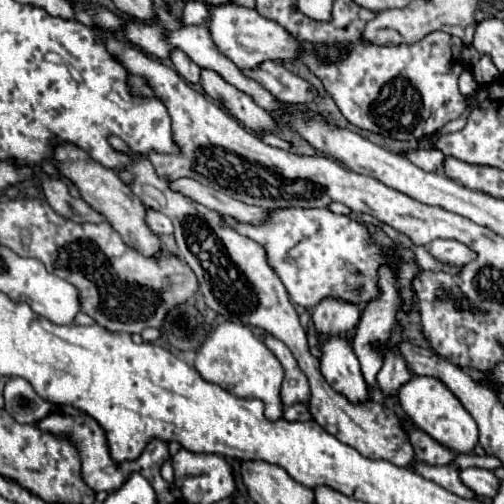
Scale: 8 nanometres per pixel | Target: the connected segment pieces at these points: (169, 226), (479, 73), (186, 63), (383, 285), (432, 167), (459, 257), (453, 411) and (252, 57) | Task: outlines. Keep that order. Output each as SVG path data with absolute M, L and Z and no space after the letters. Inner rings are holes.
M147 209L147 221L149 221L149 227L159 233L159 235L171 235L173 233L173 223L167 215L159 213L159 211L151 211Z
M487 53L481 55L479 63L475 65L475 79L477 79L477 83L479 83L479 85L487 85L489 81L495 81L499 75L501 75L501 73L499 73L499 69L493 65L491 57L489 57Z
M173 49L173 51L169 53L169 59L173 61L177 73L179 73L185 81L195 83L195 85L199 83L199 67L197 67L181 49Z
M383 265L379 269L379 289L381 289L381 297L371 301L363 313L361 313L361 319L359 319L359 325L357 325L357 333L355 333L355 339L351 343L359 363L361 363L361 371L365 375L365 381L369 383L369 387L375 385L375 377L381 369L381 361L383 357L373 349L371 343L379 341L379 343L385 343L389 341L391 337L391 329L393 329L393 323L395 323L395 313L399 311L399 295L397 295L397 287L395 287L395 271L389 269L389 265Z
M405 149L401 151L403 157L407 157L413 165L425 169L425 171L437 171L441 169L441 161L445 159L443 153L437 153L437 149L433 151L423 151L423 149Z
M435 239L429 247L429 253L449 265L467 265L477 257L469 245L455 239Z
M413 377L409 383L405 383L399 391L399 403L407 417L415 423L417 429L433 437L439 445L469 455L473 453L473 447L477 445L477 423L467 413L467 409L459 403L459 399L439 381L433 377Z
M189 1L179 11L177 19L181 25L207 23L209 35L211 35L215 47L241 69L243 67L253 69L253 65L259 65L265 59L291 61L291 59L297 59L297 53L301 49L301 43L295 37L289 37L289 33L285 33L285 29L281 29L281 25L277 25L275 21L265 21L265 17L261 17L255 9L237 7L233 3L207 11L207 7L201 1Z

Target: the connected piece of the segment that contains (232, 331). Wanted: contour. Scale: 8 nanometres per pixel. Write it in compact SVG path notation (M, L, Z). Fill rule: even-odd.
M225 321L219 325L205 343L197 349L195 357L195 369L205 381L217 383L225 391L245 397L245 399L261 399L265 403L265 417L269 421L277 421L283 417L283 401L281 401L281 381L283 381L283 367L269 353L265 343L255 337L249 327L233 321Z

